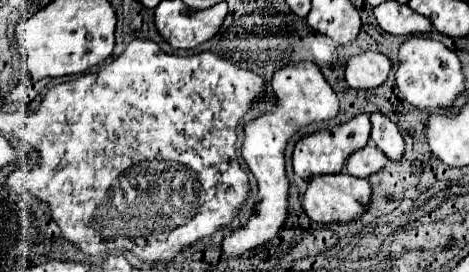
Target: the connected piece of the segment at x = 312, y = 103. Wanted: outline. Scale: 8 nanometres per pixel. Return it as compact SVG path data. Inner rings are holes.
M303 60L293 66L279 68L279 72L273 74L271 90L275 96L275 106L267 110L263 116L249 120L243 128L245 142L243 142L243 158L257 178L259 190L257 190L257 210L249 216L249 220L233 228L223 238L223 250L229 256L245 254L247 250L265 244L273 236L277 236L277 230L283 226L283 220L287 216L287 190L289 180L285 176L285 146L287 140L305 124L311 122L327 122L337 116L339 112L339 100L327 80L323 78L321 68L317 68L315 62Z

